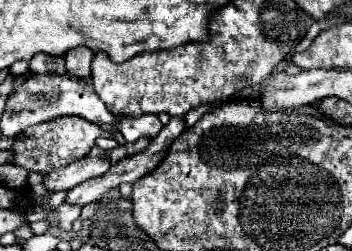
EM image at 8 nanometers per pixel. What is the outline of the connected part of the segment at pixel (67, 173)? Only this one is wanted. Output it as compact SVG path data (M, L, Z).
M94 147L90 151L90 155L86 155L84 159L78 159L78 161L66 165L66 167L60 167L58 171L50 171L44 177L44 187L50 193L70 191L70 187L76 187L78 183L84 183L92 177L98 177L98 175L106 173L108 167L110 167L110 161L104 155L104 151Z

